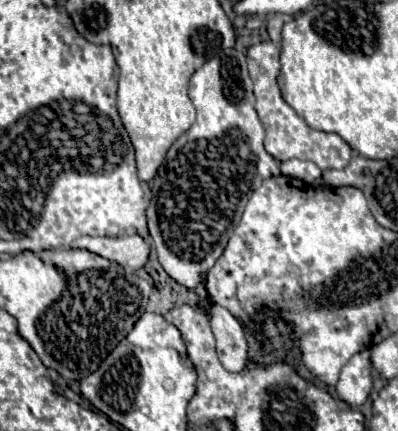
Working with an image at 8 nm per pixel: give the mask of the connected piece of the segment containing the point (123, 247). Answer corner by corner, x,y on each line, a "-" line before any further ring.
82,236
72,242
72,248
84,248
106,260
120,264
126,270
138,270
146,264
150,246
140,236
122,236
122,238
92,238

